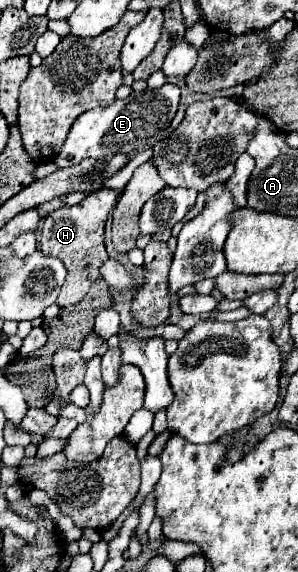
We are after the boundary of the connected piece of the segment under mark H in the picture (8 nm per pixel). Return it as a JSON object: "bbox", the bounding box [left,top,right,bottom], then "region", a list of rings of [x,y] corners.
{"bbox":[40,189,120,307],"region":[[[98,189],[88,195],[84,201],[72,207],[60,207],[44,219],[42,237],[40,237],[40,251],[50,257],[58,257],[64,261],[68,275],[62,285],[62,291],[56,299],[60,307],[70,307],[84,299],[90,285],[100,277],[100,267],[108,261],[106,245],[104,245],[104,227],[106,219],[120,197],[120,189]]]}

